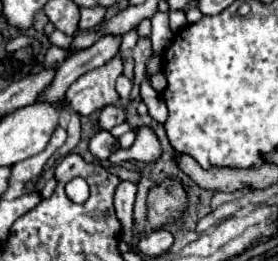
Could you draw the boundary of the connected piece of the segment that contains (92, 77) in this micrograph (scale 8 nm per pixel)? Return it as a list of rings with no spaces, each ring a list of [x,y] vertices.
[[[113,57],[113,61],[81,75],[67,91],[67,103],[79,115],[91,115],[107,105],[121,105],[115,91],[115,79],[123,73],[123,61]]]

